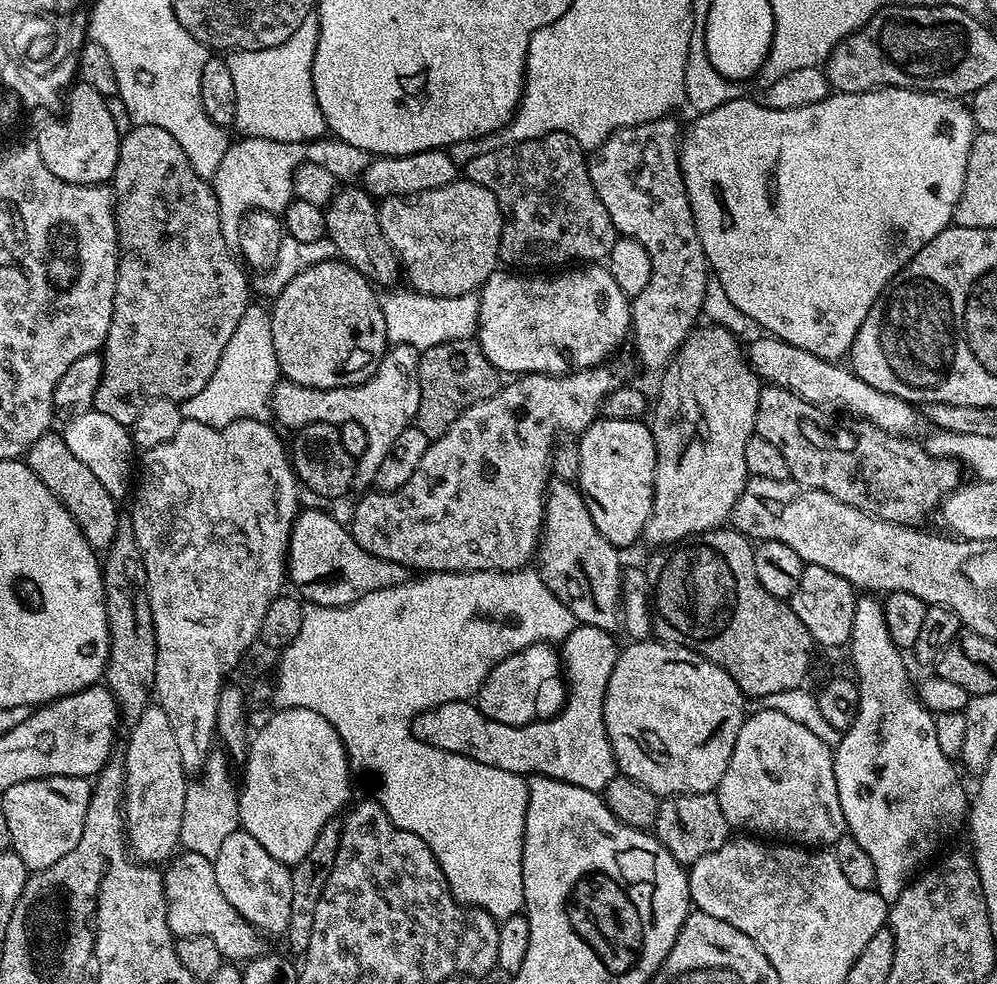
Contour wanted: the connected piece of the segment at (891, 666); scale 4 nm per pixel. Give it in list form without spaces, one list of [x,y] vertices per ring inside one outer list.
[[[864,594],[857,599],[856,609],[854,610],[854,630],[850,641],[852,648],[852,668],[856,688],[860,692],[858,698],[858,714],[854,722],[848,728],[843,729],[840,743],[835,745],[832,761],[834,762],[834,778],[838,782],[838,802],[842,802],[842,814],[846,825],[847,835],[852,836],[870,854],[874,862],[874,874],[876,875],[875,891],[881,896],[889,906],[902,894],[905,884],[909,883],[917,875],[920,863],[955,830],[956,827],[963,825],[966,820],[966,813],[970,807],[969,793],[964,793],[964,788],[960,785],[960,780],[956,777],[957,765],[949,757],[942,754],[942,749],[938,747],[938,734],[934,734],[935,715],[929,712],[921,702],[919,695],[914,691],[914,684],[908,681],[908,668],[904,665],[905,653],[890,638],[890,630],[886,630],[886,614],[884,613],[883,603],[875,595]]]

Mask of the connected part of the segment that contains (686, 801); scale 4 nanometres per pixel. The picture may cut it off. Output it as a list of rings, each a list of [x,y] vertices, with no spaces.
[[[710,792],[689,796],[670,796],[661,799],[654,835],[679,864],[690,866],[698,858],[706,858],[730,839],[730,829],[718,806],[718,798]]]

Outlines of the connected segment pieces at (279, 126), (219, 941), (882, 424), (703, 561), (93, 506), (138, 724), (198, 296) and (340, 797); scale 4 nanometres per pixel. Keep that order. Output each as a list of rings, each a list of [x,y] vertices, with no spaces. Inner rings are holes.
[[[317,13],[306,16],[294,34],[279,43],[278,46],[258,51],[242,51],[235,49],[227,55],[227,66],[233,77],[235,94],[235,122],[236,130],[240,130],[245,137],[260,137],[263,140],[278,141],[289,146],[307,144],[310,140],[318,139],[327,133],[325,116],[317,104],[317,96],[313,86],[313,60],[317,49],[320,20]]]
[[[187,850],[181,851],[163,869],[162,875],[164,893],[168,899],[166,922],[170,926],[173,937],[209,936],[214,938],[218,950],[228,962],[247,962],[256,956],[265,955],[265,937],[248,924],[246,918],[242,918],[242,914],[238,914],[234,906],[230,906],[230,902],[226,902],[226,894],[218,890],[218,878],[214,874],[214,866],[209,857]]]
[[[761,334],[757,340],[751,341],[746,348],[746,360],[764,384],[788,388],[810,404],[827,406],[829,409],[841,408],[842,411],[856,416],[852,418],[873,424],[884,432],[908,438],[922,424],[921,413],[902,398],[891,396],[882,390],[874,390],[874,386],[862,382],[862,378],[858,378],[847,367],[837,366],[833,361],[818,358],[806,350],[798,350],[798,346],[790,346],[777,336]]]
[[[721,526],[719,528],[711,528],[709,532],[701,532],[695,537],[694,542],[680,542],[671,549],[672,552],[668,556],[668,561],[660,568],[660,577],[654,580],[654,615],[652,618],[652,626],[655,635],[661,641],[674,644],[682,648],[689,648],[691,652],[698,653],[699,656],[705,656],[710,662],[714,662],[718,666],[722,666],[722,670],[726,670],[726,674],[730,674],[730,678],[734,678],[734,682],[738,682],[740,691],[748,698],[759,698],[766,694],[778,694],[782,690],[794,690],[801,687],[805,683],[804,679],[808,676],[808,667],[812,664],[812,648],[814,649],[814,641],[812,635],[806,630],[806,626],[802,626],[802,621],[798,619],[798,614],[794,614],[791,603],[787,599],[770,594],[766,590],[766,586],[762,586],[762,582],[758,582],[758,574],[754,570],[754,544],[748,537],[737,532],[731,526]]]
[[[52,430],[45,432],[29,446],[27,466],[60,499],[62,506],[66,506],[74,522],[78,522],[86,542],[97,550],[108,548],[110,542],[114,542],[116,523],[120,519],[119,513],[116,513],[117,497],[111,496],[93,471],[70,452],[63,435],[56,433],[55,436],[54,433]]]
[[[149,706],[142,714],[142,718],[135,720],[131,728],[128,749],[123,749],[122,752],[124,758],[122,811],[126,843],[140,863],[160,866],[177,851],[180,844],[182,814],[189,781],[182,766],[182,754],[178,754],[178,741],[174,739],[174,730],[170,730],[170,718],[166,718],[166,710],[162,710],[159,706]]]
[[[133,125],[121,135],[118,162],[115,164],[115,173],[110,181],[113,199],[116,206],[116,233],[120,257],[118,258],[118,274],[116,275],[116,289],[114,290],[114,314],[110,318],[110,330],[104,339],[102,355],[104,358],[104,373],[100,379],[98,390],[94,394],[93,409],[114,418],[125,426],[131,426],[136,421],[140,408],[150,400],[174,400],[183,402],[194,398],[206,382],[210,382],[210,374],[218,366],[222,358],[222,350],[226,350],[226,342],[234,338],[234,330],[238,330],[238,322],[242,322],[242,314],[246,314],[250,303],[250,276],[242,267],[241,261],[234,255],[233,249],[226,242],[220,225],[220,211],[218,198],[211,188],[209,181],[196,168],[190,165],[190,160],[182,151],[182,146],[166,130],[160,126]]]
[[[281,708],[273,713],[257,732],[255,729],[248,755],[242,761],[244,785],[238,788],[240,828],[258,838],[258,846],[266,854],[294,866],[306,858],[322,826],[349,803],[350,765],[338,730],[322,714],[305,708]]]

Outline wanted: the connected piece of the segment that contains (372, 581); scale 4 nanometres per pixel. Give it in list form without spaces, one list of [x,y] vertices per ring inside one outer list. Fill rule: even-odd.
[[[309,508],[297,515],[292,527],[286,576],[291,583],[292,580],[296,583],[295,591],[301,601],[327,608],[344,608],[366,594],[374,594],[374,590],[386,590],[409,580],[409,568],[362,550],[362,546],[354,542],[351,531],[345,525],[343,528],[330,513]]]

